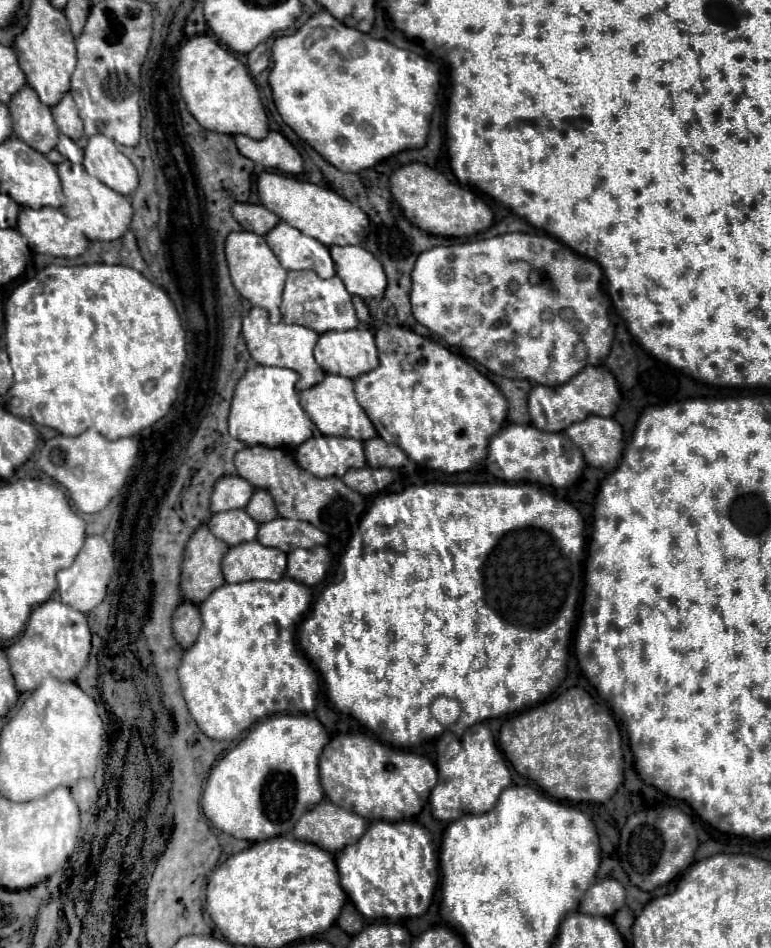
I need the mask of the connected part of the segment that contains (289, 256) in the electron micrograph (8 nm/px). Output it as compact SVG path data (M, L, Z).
M284 221L266 235L266 241L284 269L314 269L322 279L336 275L328 247Z

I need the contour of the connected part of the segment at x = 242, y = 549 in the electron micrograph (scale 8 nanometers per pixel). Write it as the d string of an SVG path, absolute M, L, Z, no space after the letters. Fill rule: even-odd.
M258 541L234 545L222 561L222 571L226 583L252 579L278 581L286 575L286 553L280 549L270 549Z

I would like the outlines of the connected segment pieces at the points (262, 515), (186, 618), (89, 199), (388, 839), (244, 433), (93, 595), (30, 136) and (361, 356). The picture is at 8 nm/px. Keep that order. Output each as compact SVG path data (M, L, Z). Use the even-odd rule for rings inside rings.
M264 489L254 491L250 503L246 505L246 513L250 513L250 517L254 517L254 521L258 521L258 523L272 521L274 517L278 517L276 505L274 505L270 493L264 491Z
M182 601L178 605L178 609L174 611L174 619L172 619L174 637L178 639L182 649L190 647L196 641L200 627L202 627L202 619L200 619L198 605L194 605L190 601Z
M64 161L58 165L58 177L64 187L66 205L62 207L62 213L70 217L70 225L82 235L86 235L90 241L114 241L122 237L132 221L132 205L126 195L116 193L114 189L102 185L98 179L90 177L86 169L78 163Z
M383 820L372 821L360 841L348 845L336 855L336 865L340 873L342 889L348 893L356 909L368 919L398 921L406 917L424 915L433 901L436 883L440 877L438 857L432 847L432 837L422 825L414 820L403 820L398 823Z
M256 365L248 369L236 385L232 407L230 407L230 435L246 445L264 447L298 447L302 441L316 433L314 423L308 419L298 403L296 393L298 373L284 367Z
M90 535L86 537L84 547L80 549L80 553L76 555L74 563L66 569L62 569L60 573L56 573L56 589L52 593L52 597L57 594L57 601L66 603L82 613L90 613L96 605L100 605L106 597L106 587L112 579L112 571L114 571L114 551L112 547L106 543L104 537L100 535Z
M24 85L8 103L14 135L38 153L48 153L58 143L58 127L48 105L42 105L34 89Z
M368 327L322 333L314 347L314 357L326 373L350 379L378 367L374 333Z

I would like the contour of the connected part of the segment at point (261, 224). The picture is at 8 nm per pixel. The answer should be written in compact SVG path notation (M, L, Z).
M234 203L232 213L234 213L234 219L242 225L242 229L258 235L266 235L278 223L278 217L272 211L268 211L264 205Z

